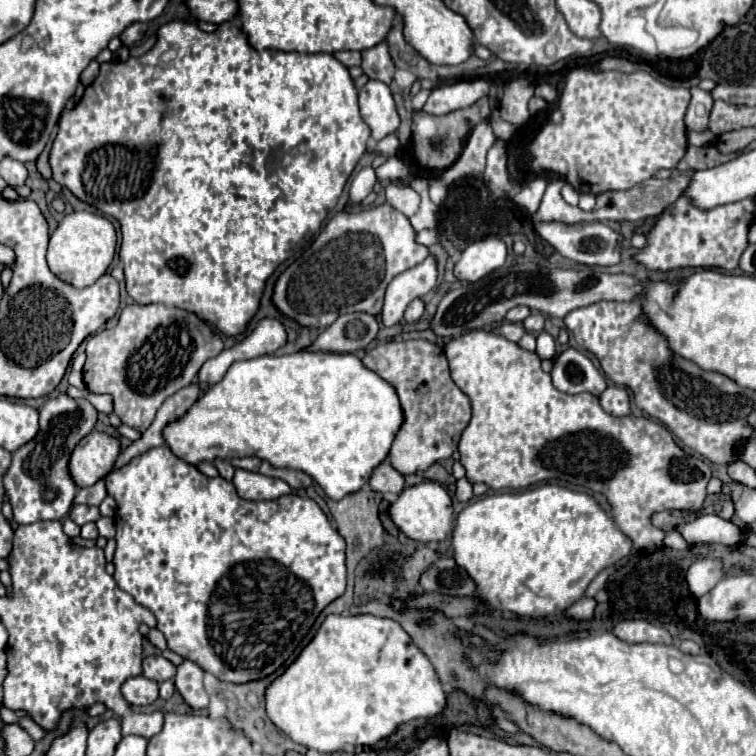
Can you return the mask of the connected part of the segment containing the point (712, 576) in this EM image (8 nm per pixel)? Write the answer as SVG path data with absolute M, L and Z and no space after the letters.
M696 560L688 572L686 572L686 580L690 586L690 592L694 596L702 596L706 594L710 588L714 588L722 578L722 562L720 560Z

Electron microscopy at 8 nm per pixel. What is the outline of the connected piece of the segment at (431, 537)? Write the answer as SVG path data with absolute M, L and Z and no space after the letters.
M420 482L404 488L396 498L396 502L390 504L388 514L392 522L398 526L398 530L404 532L410 540L422 542L422 544L440 542L440 540L446 540L452 528L452 498L438 482Z

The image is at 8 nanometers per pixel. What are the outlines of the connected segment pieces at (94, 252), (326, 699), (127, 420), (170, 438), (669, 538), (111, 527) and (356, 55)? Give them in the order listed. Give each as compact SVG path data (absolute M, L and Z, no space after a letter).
M76 211L64 216L58 228L50 236L48 266L66 284L74 288L92 286L110 266L116 250L116 232L110 220L104 215L91 211Z
M328 614L316 636L302 648L298 658L268 684L264 696L266 714L272 724L296 744L322 754L336 752L344 744L376 744L378 740L390 736L398 724L414 718L432 718L446 706L446 692L436 678L428 656L412 642L398 622L372 614Z
M130 304L122 310L114 328L104 328L86 340L88 358L84 364L84 382L92 394L110 394L114 398L114 414L122 420L122 424L144 432L152 424L162 402L180 388L188 386L196 378L202 364L208 358L218 356L222 350L224 344L220 336L196 314L166 304Z
M296 352L296 354L290 354L290 356L258 356L258 358L252 358L252 360L240 360L240 362L234 362L228 372L224 374L224 378L216 384L212 384L194 404L192 408L168 422L164 426L164 440L168 444L168 448L182 460L186 460L188 464L200 464L200 462L214 462L216 458L222 458L222 460L232 460L232 458L242 458L242 456L256 456L260 460L268 460L274 468L294 468L294 470L302 470L306 472L308 476L312 476L320 486L322 490L332 498L332 500L340 500L344 498L346 494L350 492L358 492L358 488L362 488L368 478L370 478L370 472L388 456L388 450L390 450L390 444L398 432L402 424L402 408L400 408L400 402L398 402L398 396L394 392L394 388L382 380L376 372L364 368L362 360L354 354L332 354L332 352Z
M668 532L666 534L666 540L664 540L664 546L670 546L670 548L676 548L676 550L686 550L690 548L690 545L682 536L678 536L676 532Z
M101 517L96 522L96 526L98 528L99 536L102 536L106 539L111 539L115 537L116 526L114 518Z
M334 52L334 58L344 66L360 66L360 52Z

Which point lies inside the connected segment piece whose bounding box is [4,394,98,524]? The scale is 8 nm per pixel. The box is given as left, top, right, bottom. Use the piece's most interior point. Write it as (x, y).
(38, 484)

